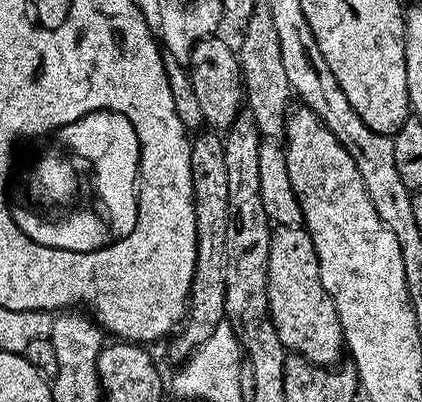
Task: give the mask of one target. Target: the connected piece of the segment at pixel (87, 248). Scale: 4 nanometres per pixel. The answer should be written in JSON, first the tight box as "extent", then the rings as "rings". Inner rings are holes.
{"extent":[26,111,142,257],"rings":[[[104,111],[94,121],[76,119],[72,129],[50,137],[58,143],[58,149],[52,151],[58,155],[60,167],[68,169],[68,193],[60,193],[60,197],[52,197],[52,201],[26,211],[26,231],[32,241],[44,243],[51,253],[72,253],[80,257],[127,238],[138,223],[138,199],[142,195],[138,189],[142,143],[134,141],[132,135],[134,131],[128,131],[126,117],[114,117],[114,111]]]}

